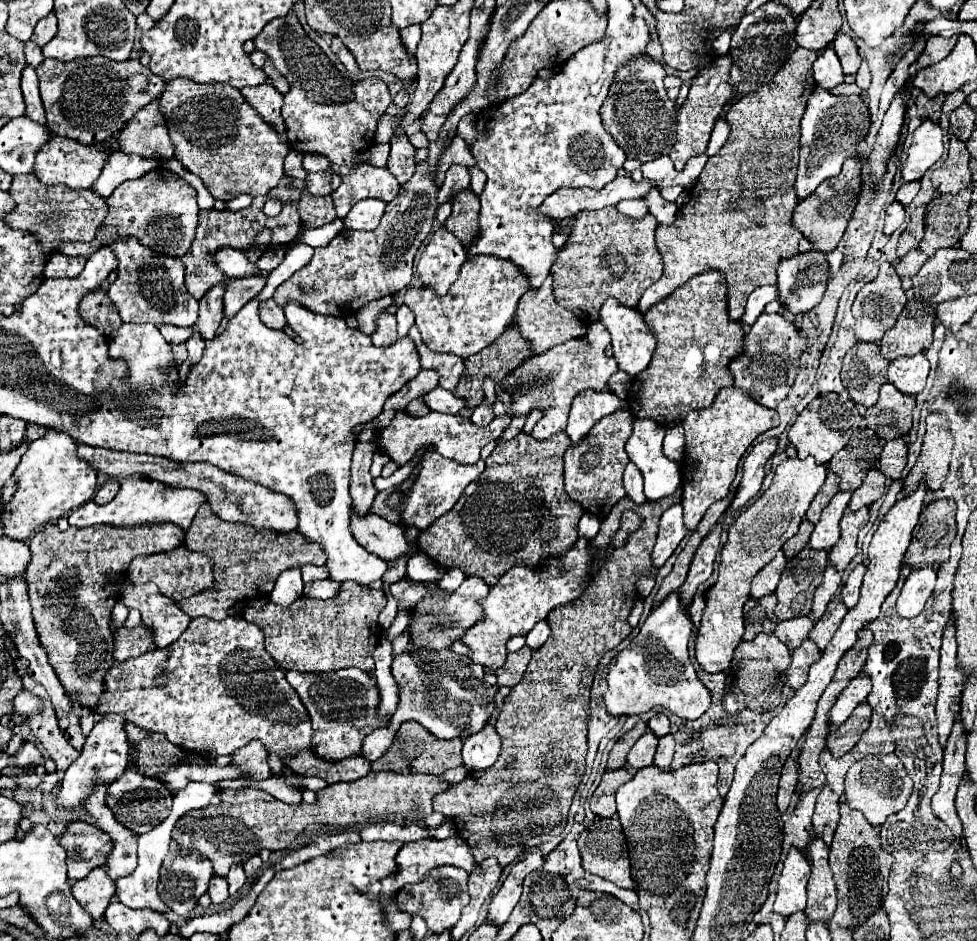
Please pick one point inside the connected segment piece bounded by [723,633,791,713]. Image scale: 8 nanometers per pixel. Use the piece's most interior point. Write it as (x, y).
(745, 679)

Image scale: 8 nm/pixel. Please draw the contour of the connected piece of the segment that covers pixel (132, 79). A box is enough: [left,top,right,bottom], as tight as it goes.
[37,57,165,145]

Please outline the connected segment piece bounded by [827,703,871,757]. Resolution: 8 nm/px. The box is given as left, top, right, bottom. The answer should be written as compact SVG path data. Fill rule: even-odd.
M861 703L855 707L853 715L839 727L835 727L827 737L827 749L833 753L833 757L843 757L851 747L861 739L863 731L869 727L871 719L871 707L869 703Z

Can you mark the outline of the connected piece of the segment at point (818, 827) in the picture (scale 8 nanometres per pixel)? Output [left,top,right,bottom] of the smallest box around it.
[813,785,839,845]

